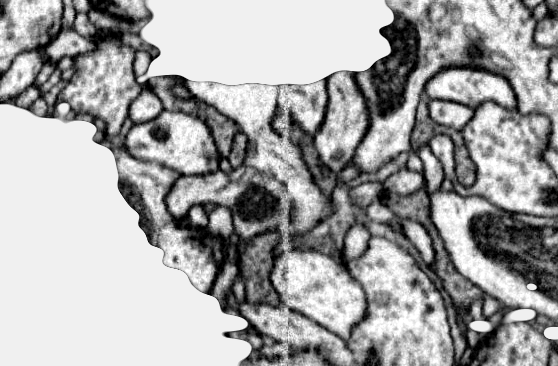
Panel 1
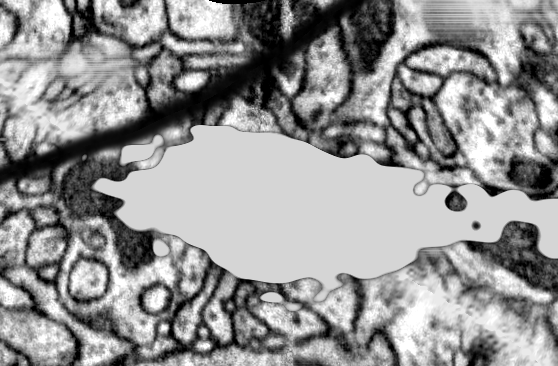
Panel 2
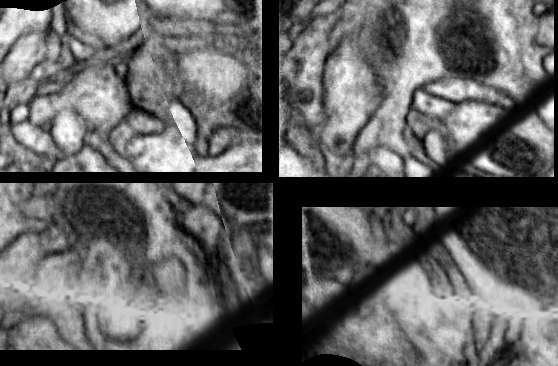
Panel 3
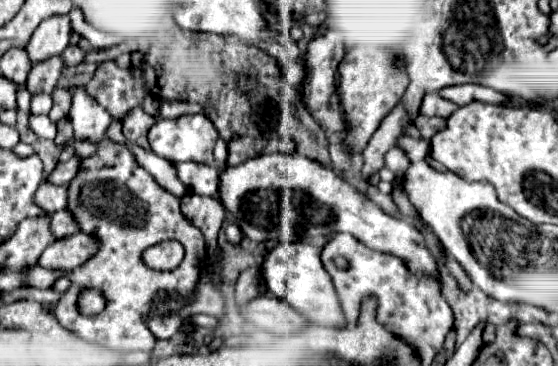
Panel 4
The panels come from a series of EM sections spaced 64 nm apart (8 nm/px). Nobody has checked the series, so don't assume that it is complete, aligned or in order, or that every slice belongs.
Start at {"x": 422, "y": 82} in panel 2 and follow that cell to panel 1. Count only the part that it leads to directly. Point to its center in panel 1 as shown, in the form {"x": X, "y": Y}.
{"x": 452, "y": 114}

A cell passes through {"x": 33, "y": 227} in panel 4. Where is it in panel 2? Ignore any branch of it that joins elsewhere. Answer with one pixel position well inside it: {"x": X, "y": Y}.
{"x": 4, "y": 248}

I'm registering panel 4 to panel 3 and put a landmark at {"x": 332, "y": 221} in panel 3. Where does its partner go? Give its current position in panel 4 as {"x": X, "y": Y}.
{"x": 315, "y": 197}

